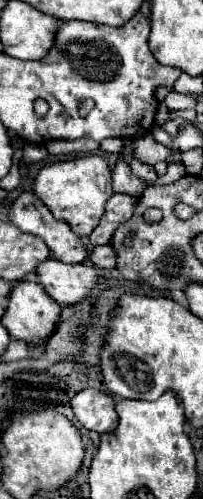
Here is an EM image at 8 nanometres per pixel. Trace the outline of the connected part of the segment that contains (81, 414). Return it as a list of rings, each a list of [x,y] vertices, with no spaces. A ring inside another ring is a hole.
[[[81,390],[73,400],[71,408],[75,418],[87,428],[97,434],[113,432],[117,428],[117,412],[115,402],[109,394],[99,390]]]

